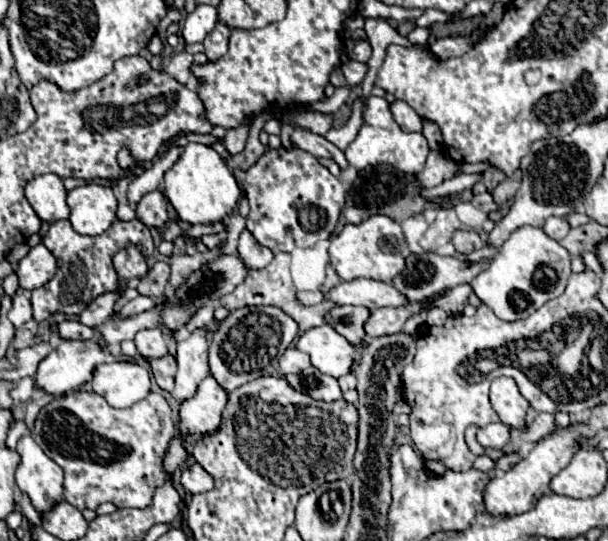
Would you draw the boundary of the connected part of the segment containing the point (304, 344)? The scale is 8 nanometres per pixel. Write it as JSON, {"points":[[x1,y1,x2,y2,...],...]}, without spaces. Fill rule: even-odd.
{"points":[[323,323,299,335,297,349,311,357,311,363,327,375,341,377,351,369,357,351,349,345,345,337,341,337,331,325]]}

